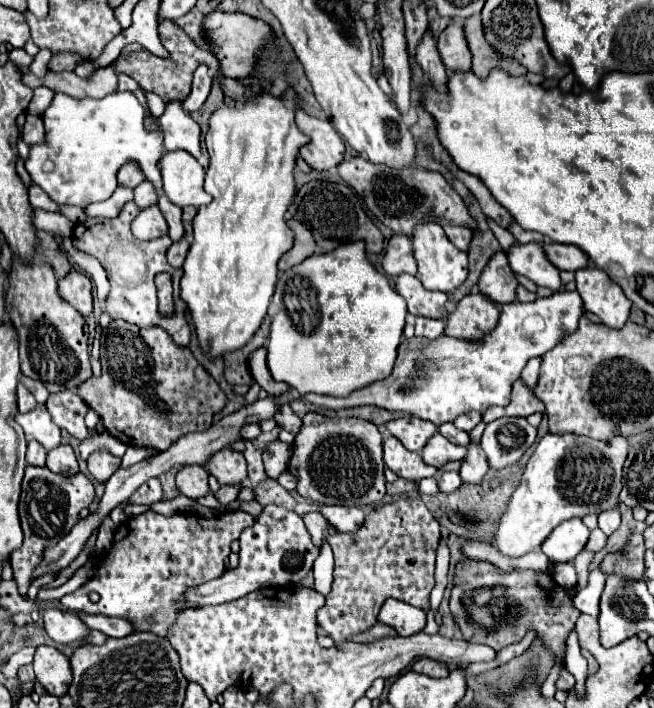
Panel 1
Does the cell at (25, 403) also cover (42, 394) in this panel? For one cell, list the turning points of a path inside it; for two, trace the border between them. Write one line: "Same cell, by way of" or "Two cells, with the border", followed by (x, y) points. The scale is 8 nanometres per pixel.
Two cells, with the border (20, 380), (28, 387), (28, 390), (30, 390), (30, 392), (32, 392), (32, 394), (36, 397), (38, 407)

